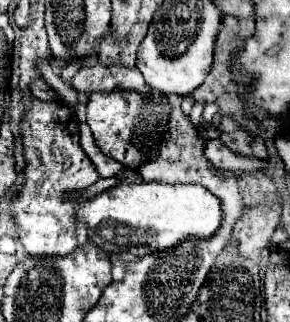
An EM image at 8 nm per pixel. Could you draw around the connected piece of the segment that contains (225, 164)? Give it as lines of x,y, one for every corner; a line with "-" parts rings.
218,138
206,142
204,156
214,168
218,168
218,170
232,170
232,172
254,172
254,170
264,168
264,164
266,164
264,160
244,158
244,156
232,154

